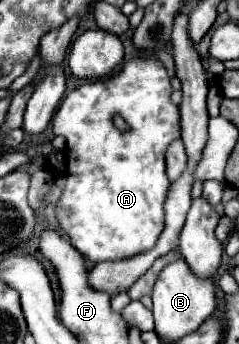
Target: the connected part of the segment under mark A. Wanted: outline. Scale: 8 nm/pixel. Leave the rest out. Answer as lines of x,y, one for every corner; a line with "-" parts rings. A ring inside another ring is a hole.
156,57
132,59
122,67
120,73
102,81
84,83
68,93
52,117
54,133
66,137
66,185
56,205
56,219
70,237
70,243
90,263
140,255
140,251
154,247
158,235
162,233
164,201
170,183
166,177
166,149
174,139
180,137
180,113
170,95
170,79
164,65
-
114,115
124,115
126,123
130,125
128,133
122,133
112,125

